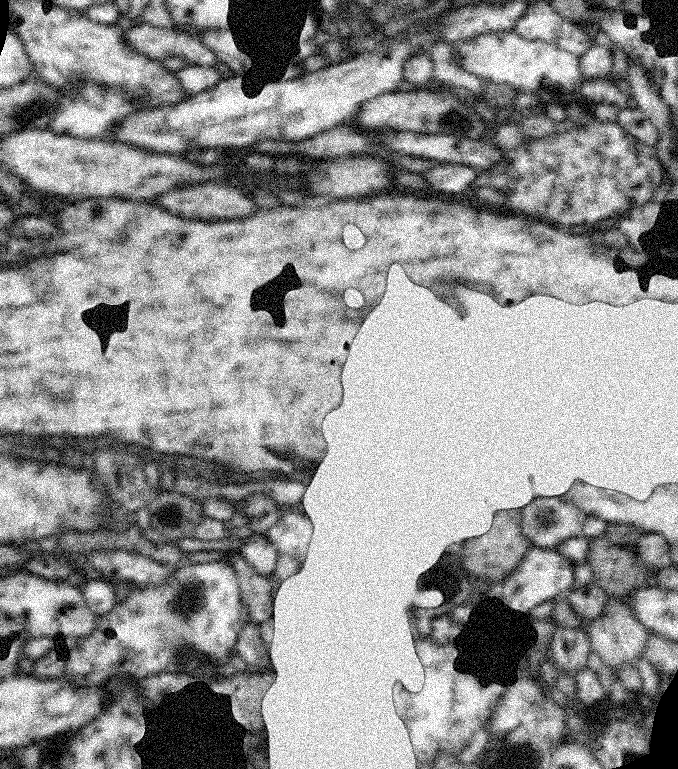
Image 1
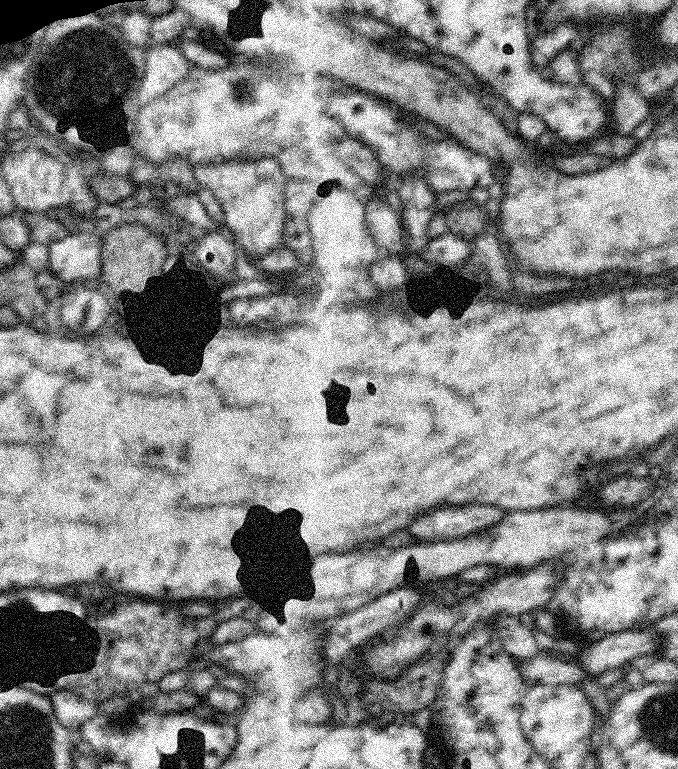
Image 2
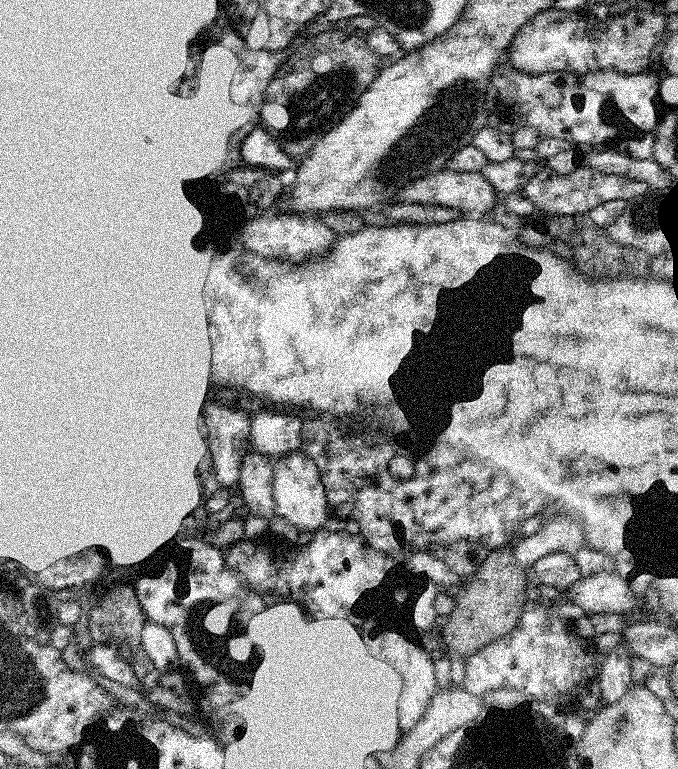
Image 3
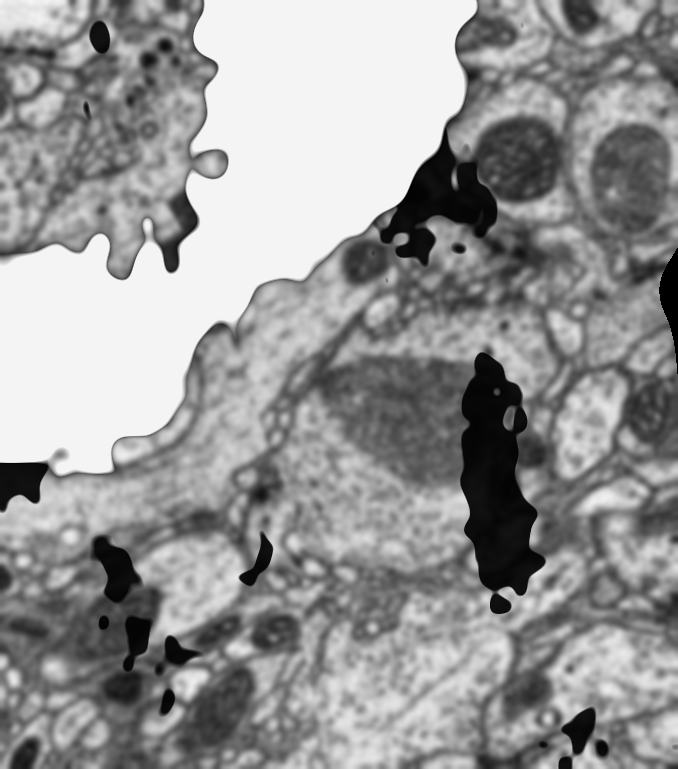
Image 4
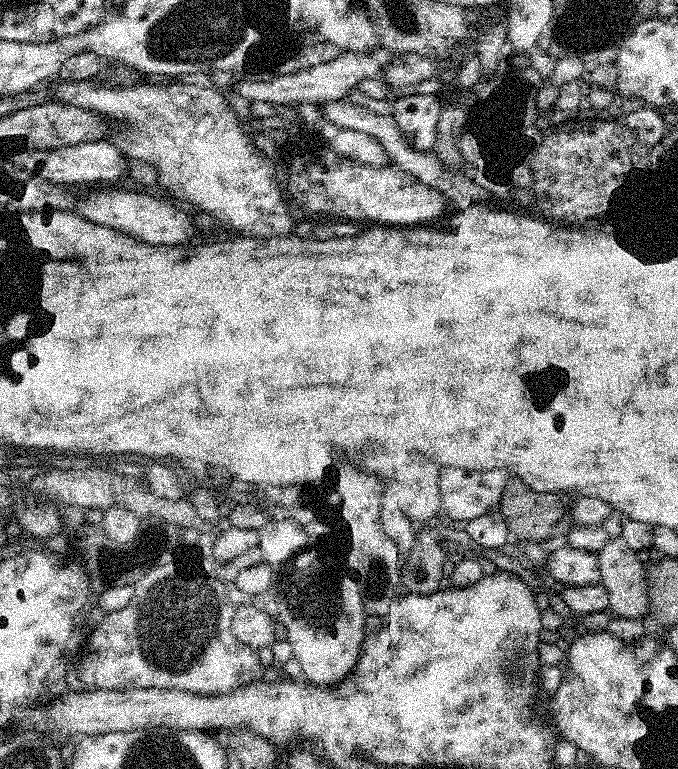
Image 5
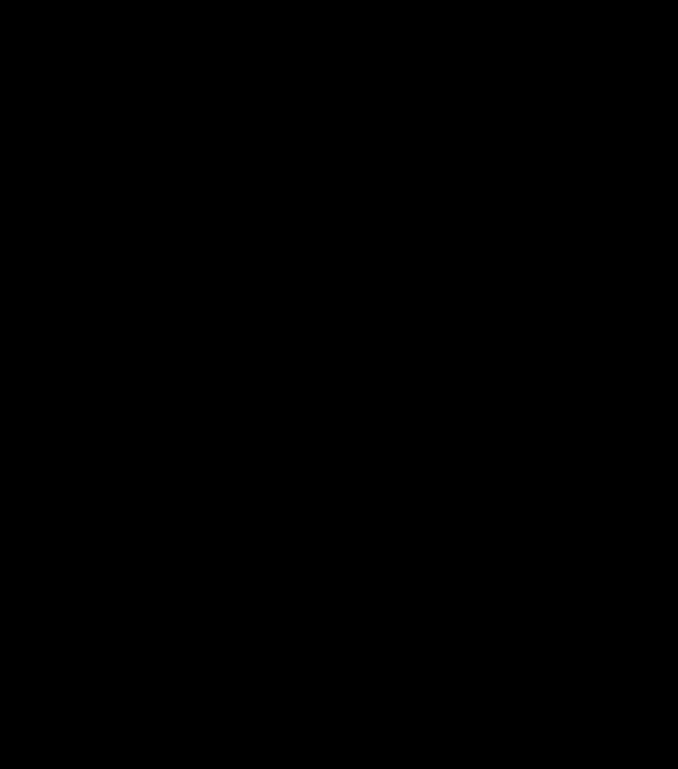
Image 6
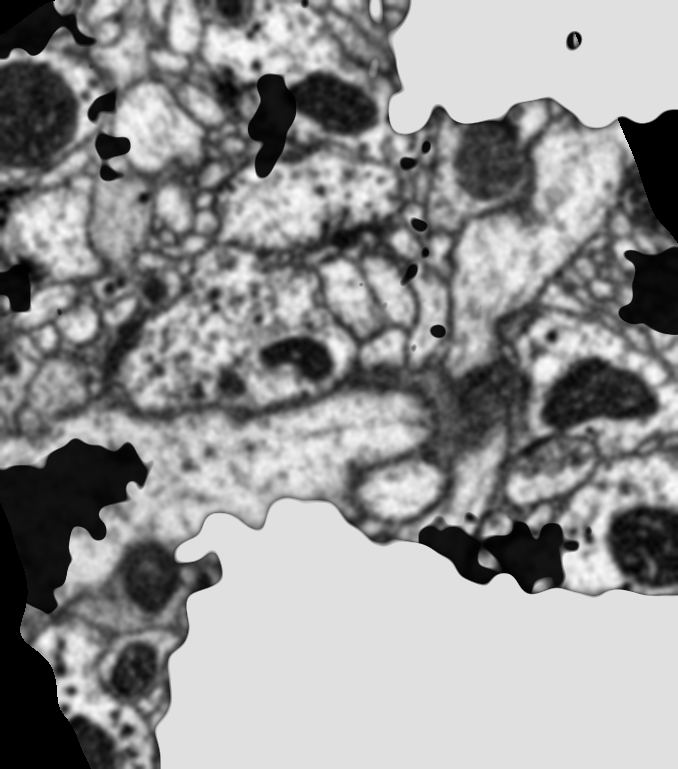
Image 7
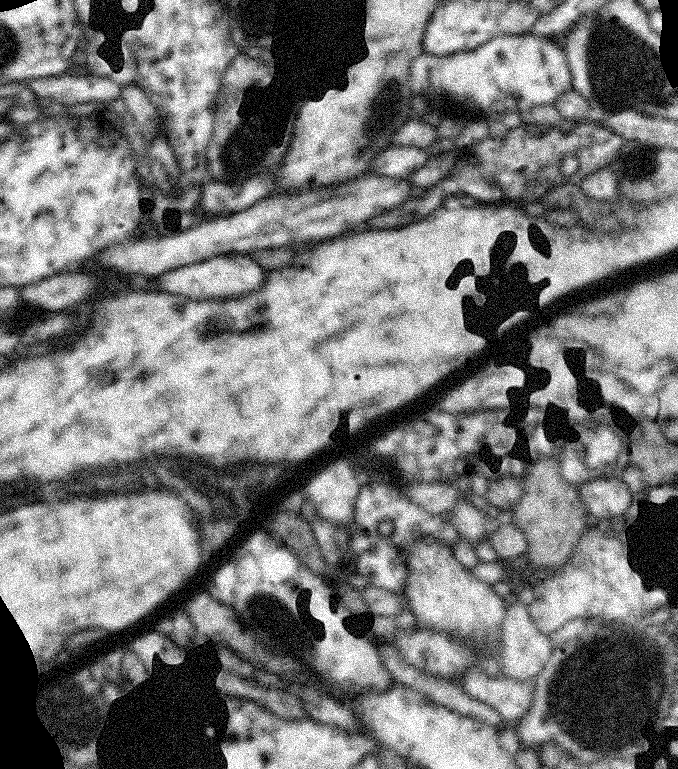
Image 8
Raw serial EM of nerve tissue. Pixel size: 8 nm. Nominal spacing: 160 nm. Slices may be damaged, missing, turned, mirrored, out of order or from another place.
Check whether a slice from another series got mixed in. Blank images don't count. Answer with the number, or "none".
4

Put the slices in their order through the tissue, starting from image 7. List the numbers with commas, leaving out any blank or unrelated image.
7, 3, 8, 2, 1, 5

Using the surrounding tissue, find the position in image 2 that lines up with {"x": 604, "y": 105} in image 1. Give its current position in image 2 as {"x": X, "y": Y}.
{"x": 112, "y": 727}

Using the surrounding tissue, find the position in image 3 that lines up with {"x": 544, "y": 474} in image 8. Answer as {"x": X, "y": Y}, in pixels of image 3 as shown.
{"x": 506, "y": 546}

